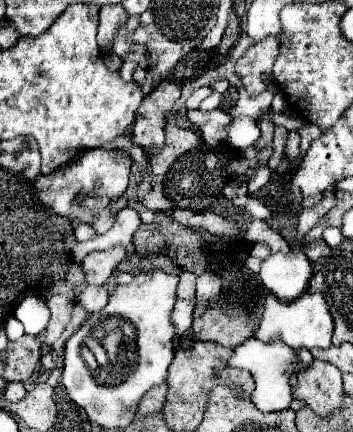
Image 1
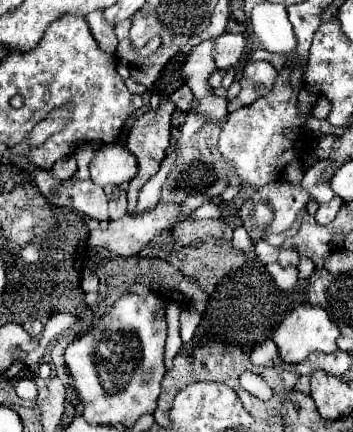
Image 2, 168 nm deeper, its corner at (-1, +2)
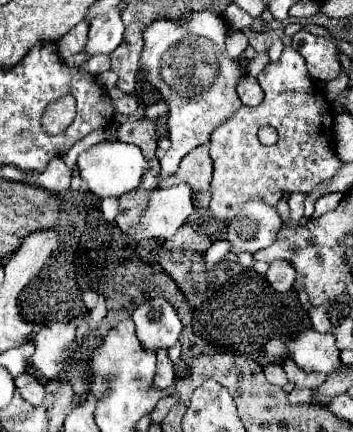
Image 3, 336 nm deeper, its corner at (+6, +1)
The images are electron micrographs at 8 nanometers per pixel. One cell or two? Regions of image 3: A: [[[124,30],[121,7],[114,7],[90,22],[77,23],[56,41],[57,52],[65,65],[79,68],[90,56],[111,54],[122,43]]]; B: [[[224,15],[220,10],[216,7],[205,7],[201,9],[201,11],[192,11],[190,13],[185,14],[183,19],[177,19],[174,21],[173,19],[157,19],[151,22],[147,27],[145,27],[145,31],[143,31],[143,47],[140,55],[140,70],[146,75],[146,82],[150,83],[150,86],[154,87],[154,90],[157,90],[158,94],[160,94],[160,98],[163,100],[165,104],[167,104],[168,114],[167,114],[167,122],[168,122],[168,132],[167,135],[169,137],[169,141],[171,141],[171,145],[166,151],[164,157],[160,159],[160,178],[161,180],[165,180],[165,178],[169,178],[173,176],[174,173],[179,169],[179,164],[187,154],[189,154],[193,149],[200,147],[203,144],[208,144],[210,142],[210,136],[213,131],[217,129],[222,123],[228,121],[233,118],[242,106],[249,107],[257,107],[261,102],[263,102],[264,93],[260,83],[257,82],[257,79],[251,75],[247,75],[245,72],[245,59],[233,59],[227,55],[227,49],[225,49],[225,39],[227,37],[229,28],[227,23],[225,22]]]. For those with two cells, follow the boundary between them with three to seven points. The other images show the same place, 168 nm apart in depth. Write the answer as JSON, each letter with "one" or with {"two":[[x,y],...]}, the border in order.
{"A":{"two":[[88,22],[87,37],[83,51],[89,56]]},"B":{"two":[[246,74],[237,82],[235,87],[235,92],[242,105]]}}

